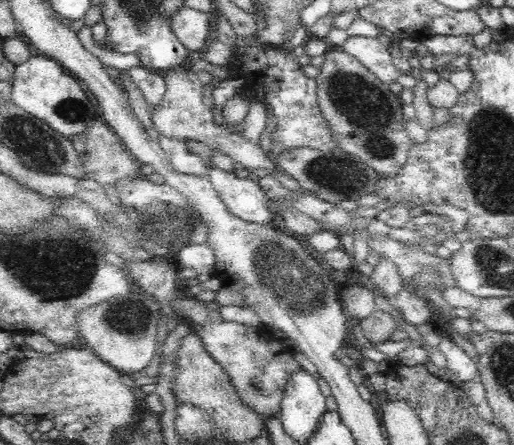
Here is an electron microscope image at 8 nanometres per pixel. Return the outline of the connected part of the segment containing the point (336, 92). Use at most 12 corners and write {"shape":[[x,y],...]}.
{"shape":[[327,50],[317,79],[338,149],[380,178],[412,144],[399,95]]}

